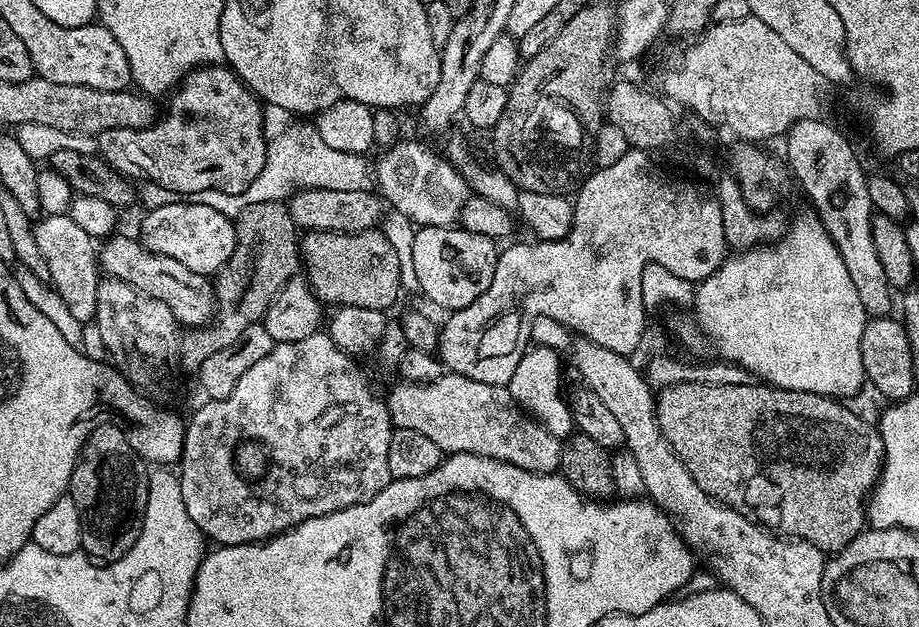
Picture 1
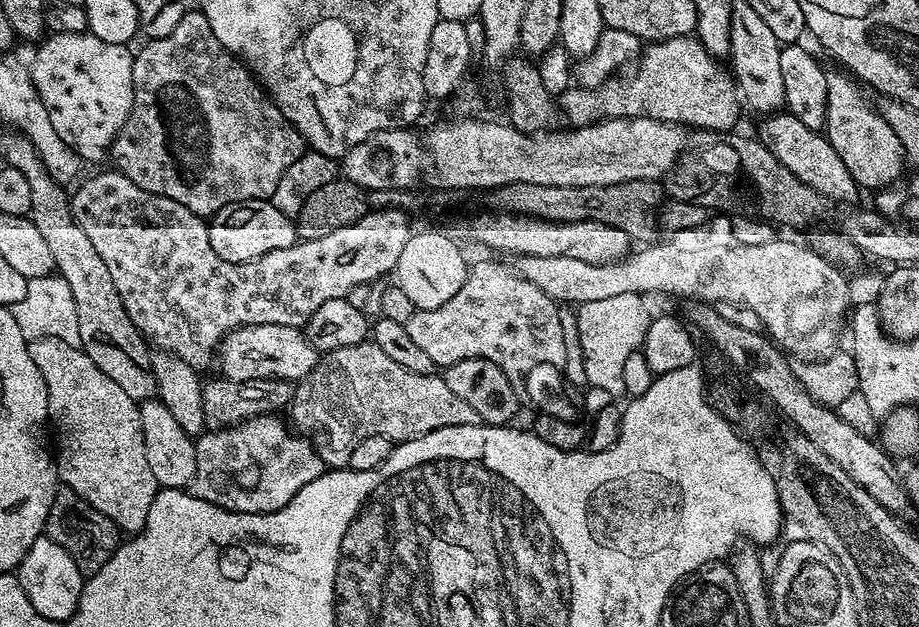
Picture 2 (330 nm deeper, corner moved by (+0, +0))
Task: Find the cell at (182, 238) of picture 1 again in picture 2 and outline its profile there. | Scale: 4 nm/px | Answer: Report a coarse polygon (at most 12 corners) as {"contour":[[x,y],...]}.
{"contour":[[268,198],[228,204],[207,226],[214,254],[245,264],[298,240]]}

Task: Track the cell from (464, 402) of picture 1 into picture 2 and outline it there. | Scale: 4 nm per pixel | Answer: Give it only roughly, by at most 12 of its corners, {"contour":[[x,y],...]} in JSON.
{"contour":[[371,342],[323,353],[297,418],[332,470],[371,436],[481,423]]}

